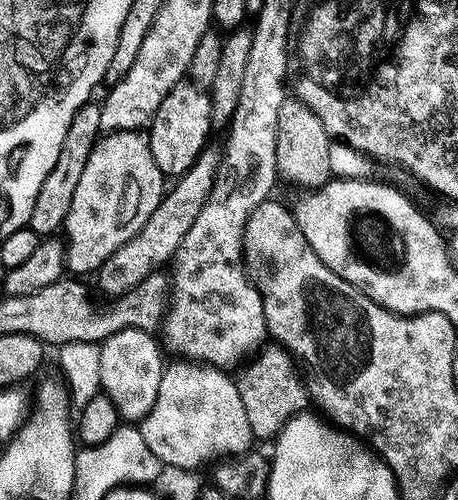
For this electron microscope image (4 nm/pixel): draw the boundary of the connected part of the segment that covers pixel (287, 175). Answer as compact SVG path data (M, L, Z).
M287 98L280 109L280 126L276 130L276 162L278 175L283 181L295 184L302 190L317 190L329 184L334 172L334 160L330 157L332 138L324 130L324 122L297 98Z

